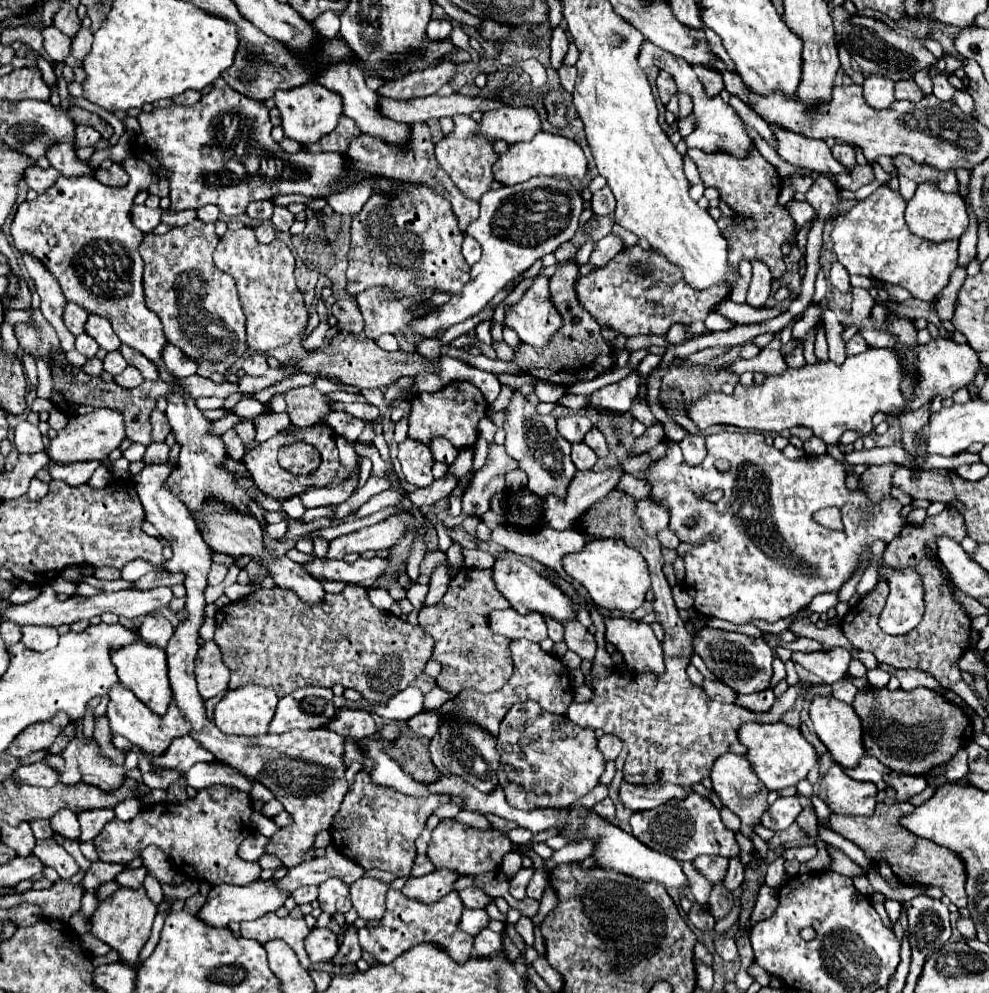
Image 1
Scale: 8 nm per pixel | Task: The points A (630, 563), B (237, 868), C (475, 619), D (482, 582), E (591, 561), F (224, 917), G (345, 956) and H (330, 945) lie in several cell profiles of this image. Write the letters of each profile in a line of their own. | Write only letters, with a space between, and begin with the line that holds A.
A E
B
C D
F
G
H

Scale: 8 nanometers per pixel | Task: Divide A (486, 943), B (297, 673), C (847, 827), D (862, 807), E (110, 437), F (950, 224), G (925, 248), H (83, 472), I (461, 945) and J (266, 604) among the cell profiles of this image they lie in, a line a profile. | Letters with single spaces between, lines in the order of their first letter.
A
B J
C
D
E
F
G
H
I

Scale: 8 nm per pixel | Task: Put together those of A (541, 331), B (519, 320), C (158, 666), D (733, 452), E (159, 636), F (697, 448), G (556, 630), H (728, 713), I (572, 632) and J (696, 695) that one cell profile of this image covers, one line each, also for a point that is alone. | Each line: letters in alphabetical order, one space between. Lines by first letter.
A B
C
D
E
F
G
H J
I

